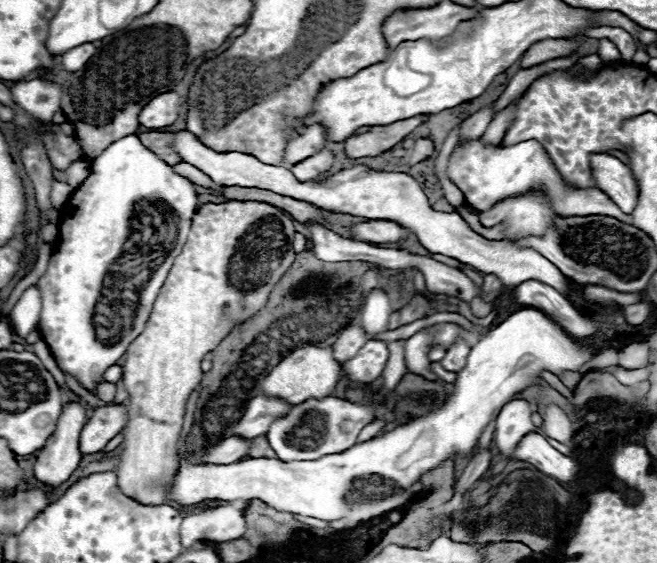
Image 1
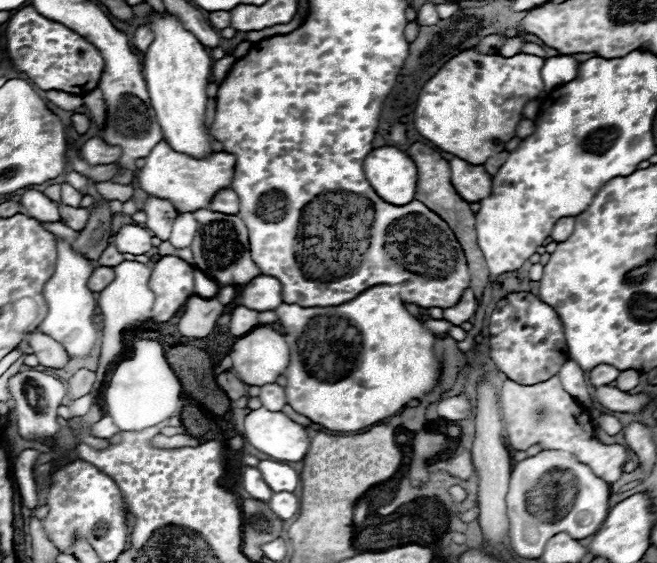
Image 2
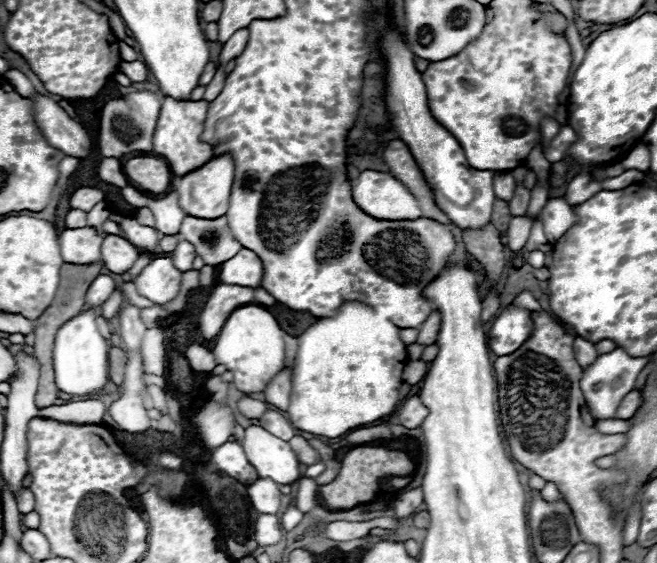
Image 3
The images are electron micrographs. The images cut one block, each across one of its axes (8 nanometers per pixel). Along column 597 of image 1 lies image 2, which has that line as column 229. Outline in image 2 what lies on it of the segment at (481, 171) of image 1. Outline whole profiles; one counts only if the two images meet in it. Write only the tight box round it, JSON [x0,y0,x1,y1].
[210,188,238,214]

